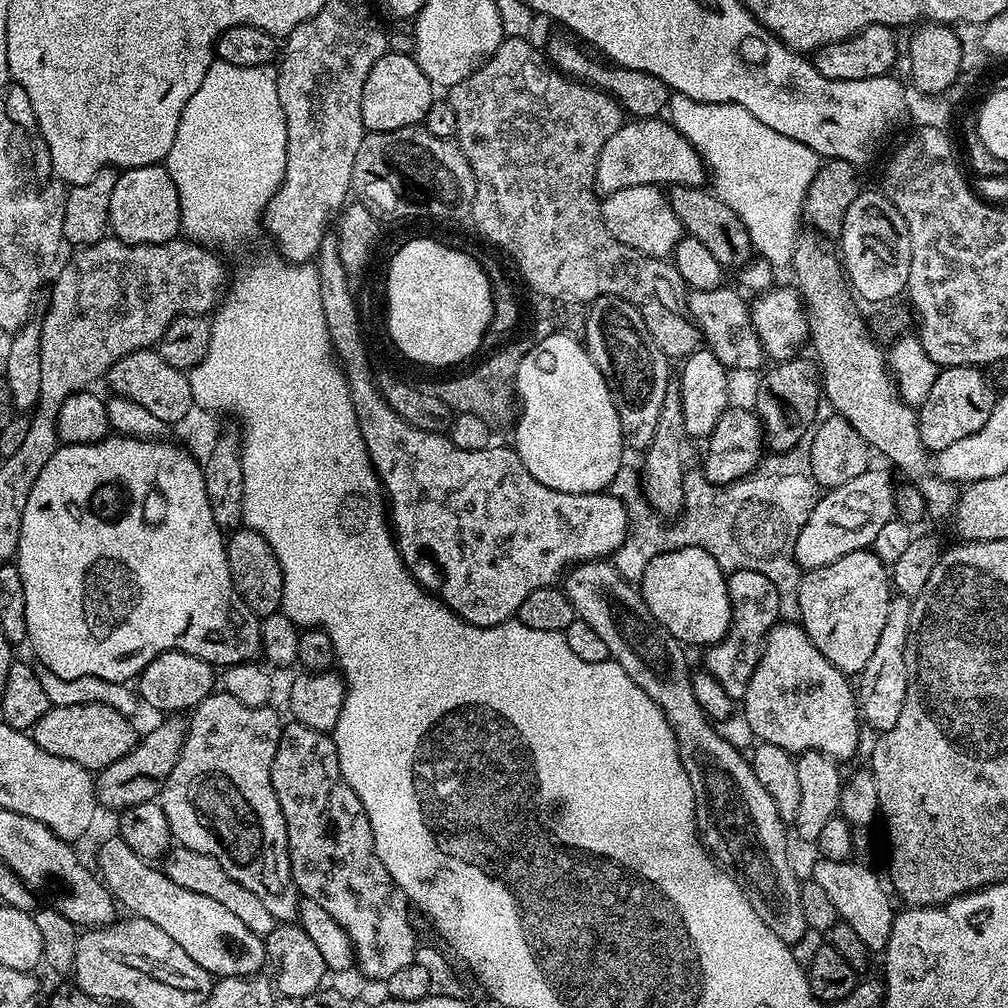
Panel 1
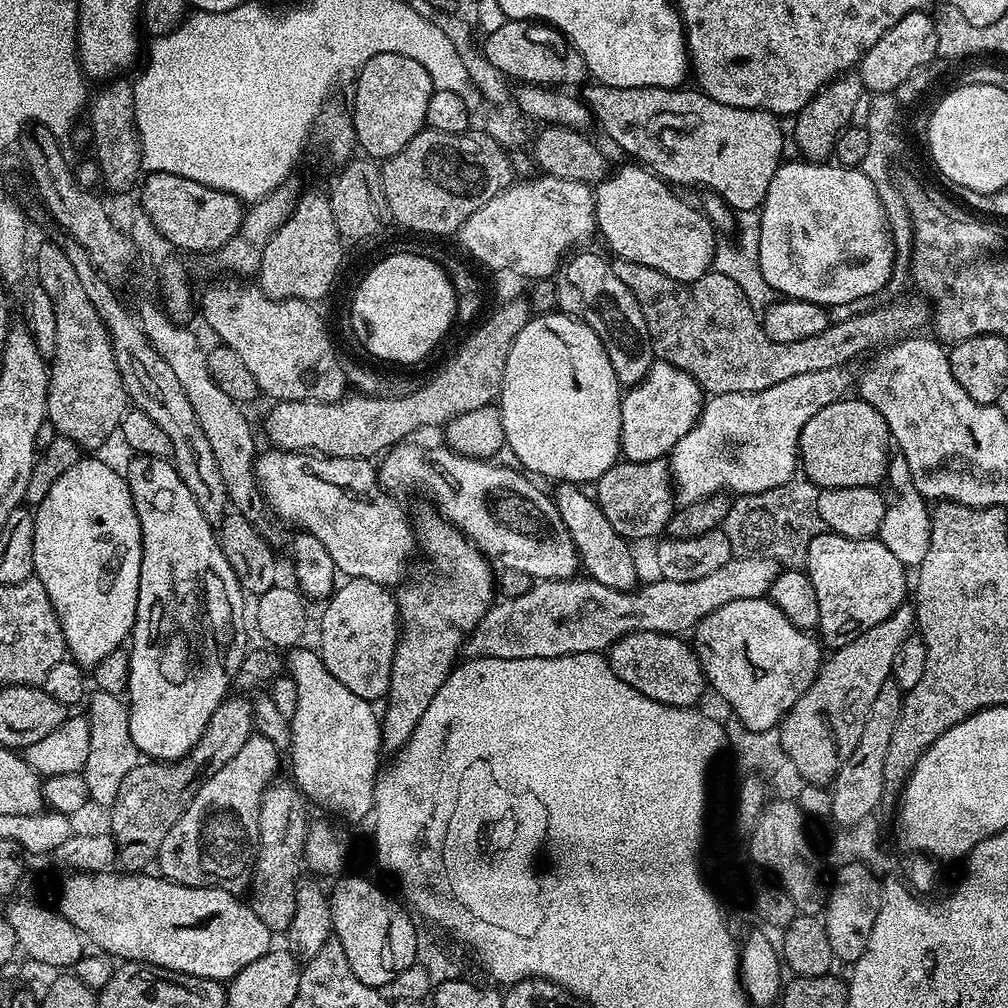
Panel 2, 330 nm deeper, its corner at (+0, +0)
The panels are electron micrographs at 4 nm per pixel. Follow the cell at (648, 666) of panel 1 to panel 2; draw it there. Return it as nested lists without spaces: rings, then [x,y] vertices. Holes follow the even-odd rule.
[[[401,442],[389,447],[380,461],[378,479],[385,492],[421,492],[426,499],[433,500],[435,511],[453,524],[493,565],[522,570],[536,582],[571,580],[581,571],[578,550],[566,530],[566,524],[562,522],[562,514],[558,514],[555,499],[548,492],[538,490],[538,486],[530,483],[523,471],[495,462],[466,458],[447,446],[424,449],[415,442]]]

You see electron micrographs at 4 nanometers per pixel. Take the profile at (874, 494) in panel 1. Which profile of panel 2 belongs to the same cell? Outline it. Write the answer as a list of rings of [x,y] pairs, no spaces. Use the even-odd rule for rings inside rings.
[[[740,554],[728,560],[726,566],[718,566],[706,578],[698,578],[694,582],[674,582],[656,578],[653,584],[637,587],[631,592],[614,590],[610,586],[602,586],[587,578],[571,580],[541,580],[533,583],[522,598],[497,599],[492,609],[474,626],[472,635],[464,643],[463,655],[469,660],[478,658],[558,658],[583,652],[603,653],[612,647],[618,638],[631,632],[667,632],[669,634],[688,634],[706,614],[714,614],[718,606],[726,606],[726,602],[738,602],[742,598],[767,597],[774,578],[782,571],[781,565],[772,557],[760,554]]]

